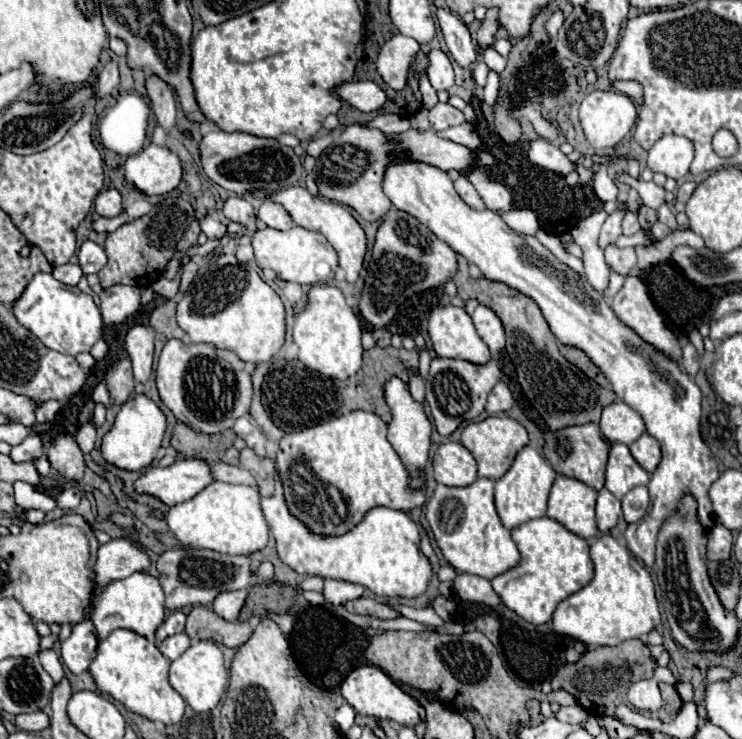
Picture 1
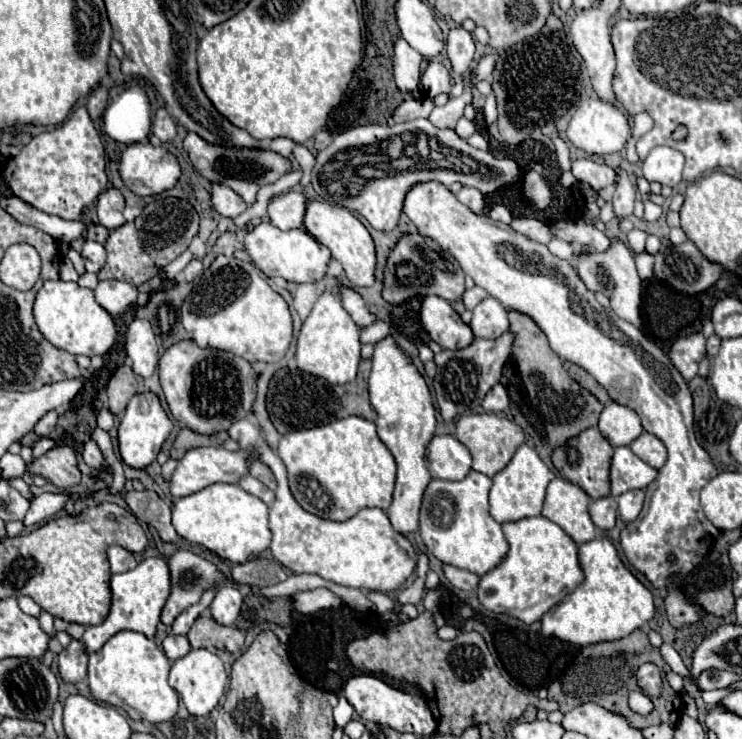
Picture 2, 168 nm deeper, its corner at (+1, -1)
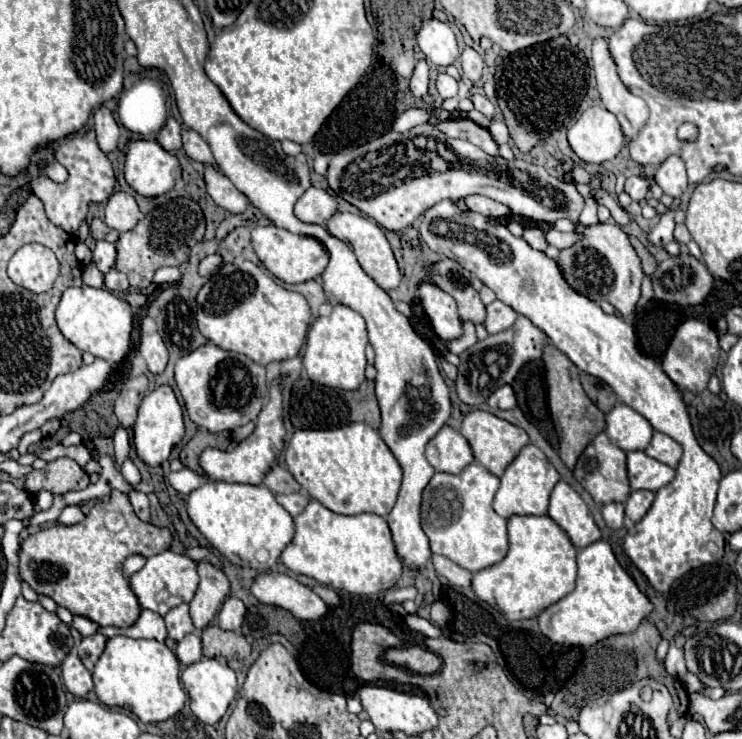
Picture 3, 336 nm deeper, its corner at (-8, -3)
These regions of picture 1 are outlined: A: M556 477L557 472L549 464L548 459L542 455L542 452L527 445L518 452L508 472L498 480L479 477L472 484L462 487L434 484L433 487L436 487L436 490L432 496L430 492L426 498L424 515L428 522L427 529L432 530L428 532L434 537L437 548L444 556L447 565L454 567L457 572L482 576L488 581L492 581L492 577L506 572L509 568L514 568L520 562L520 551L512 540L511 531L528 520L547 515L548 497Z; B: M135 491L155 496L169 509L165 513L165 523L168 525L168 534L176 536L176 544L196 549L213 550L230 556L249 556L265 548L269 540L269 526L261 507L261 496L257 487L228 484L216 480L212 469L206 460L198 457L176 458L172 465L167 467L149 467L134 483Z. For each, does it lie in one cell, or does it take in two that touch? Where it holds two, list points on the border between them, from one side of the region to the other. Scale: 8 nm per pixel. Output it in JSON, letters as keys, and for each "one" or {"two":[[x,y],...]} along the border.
{"A":{"two":[[495,481],[493,487],[495,511],[501,523],[510,531]]},"B":{"two":[[214,478],[193,496],[169,507]]}}

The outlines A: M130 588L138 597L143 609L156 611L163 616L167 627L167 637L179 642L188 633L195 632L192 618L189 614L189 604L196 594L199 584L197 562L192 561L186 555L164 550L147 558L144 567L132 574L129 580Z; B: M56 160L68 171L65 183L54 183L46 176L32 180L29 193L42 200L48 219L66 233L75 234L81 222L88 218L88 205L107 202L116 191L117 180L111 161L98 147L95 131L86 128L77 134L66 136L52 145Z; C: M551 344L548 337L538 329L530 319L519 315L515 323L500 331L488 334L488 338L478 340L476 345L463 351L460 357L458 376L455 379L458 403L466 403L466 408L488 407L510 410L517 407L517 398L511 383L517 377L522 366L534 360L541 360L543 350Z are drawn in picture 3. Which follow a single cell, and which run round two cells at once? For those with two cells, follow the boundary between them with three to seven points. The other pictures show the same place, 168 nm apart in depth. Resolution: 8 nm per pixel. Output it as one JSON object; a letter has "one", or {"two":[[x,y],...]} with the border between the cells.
{"A":{"two":[[188,604],[177,604],[163,616]]},"B":"one","C":{"two":[[510,384],[506,383],[497,387],[487,397],[486,405]]}}

